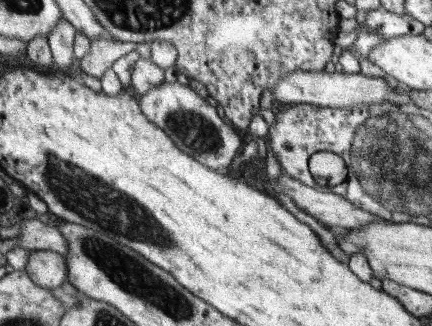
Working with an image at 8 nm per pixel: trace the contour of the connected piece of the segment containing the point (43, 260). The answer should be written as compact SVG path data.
M47 249L29 251L27 267L23 269L23 273L29 275L33 283L49 291L69 281L69 265L65 263L65 257Z

